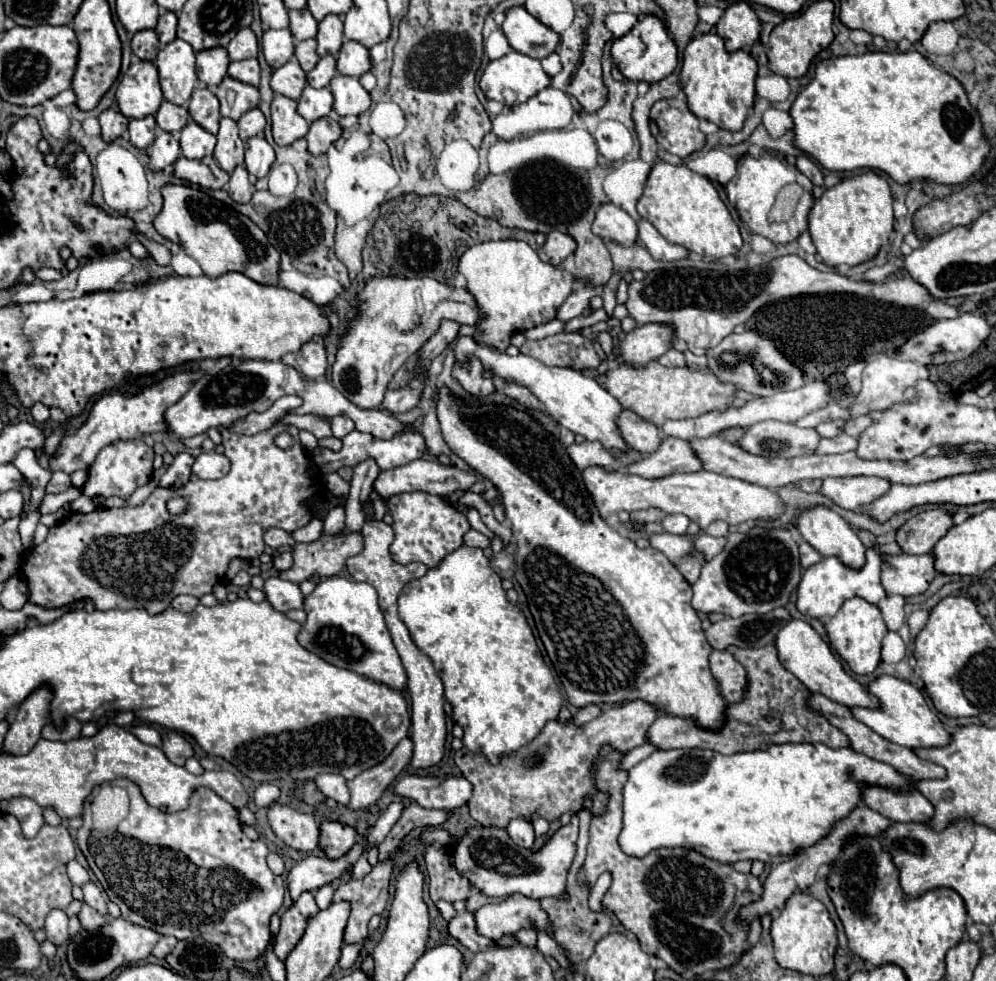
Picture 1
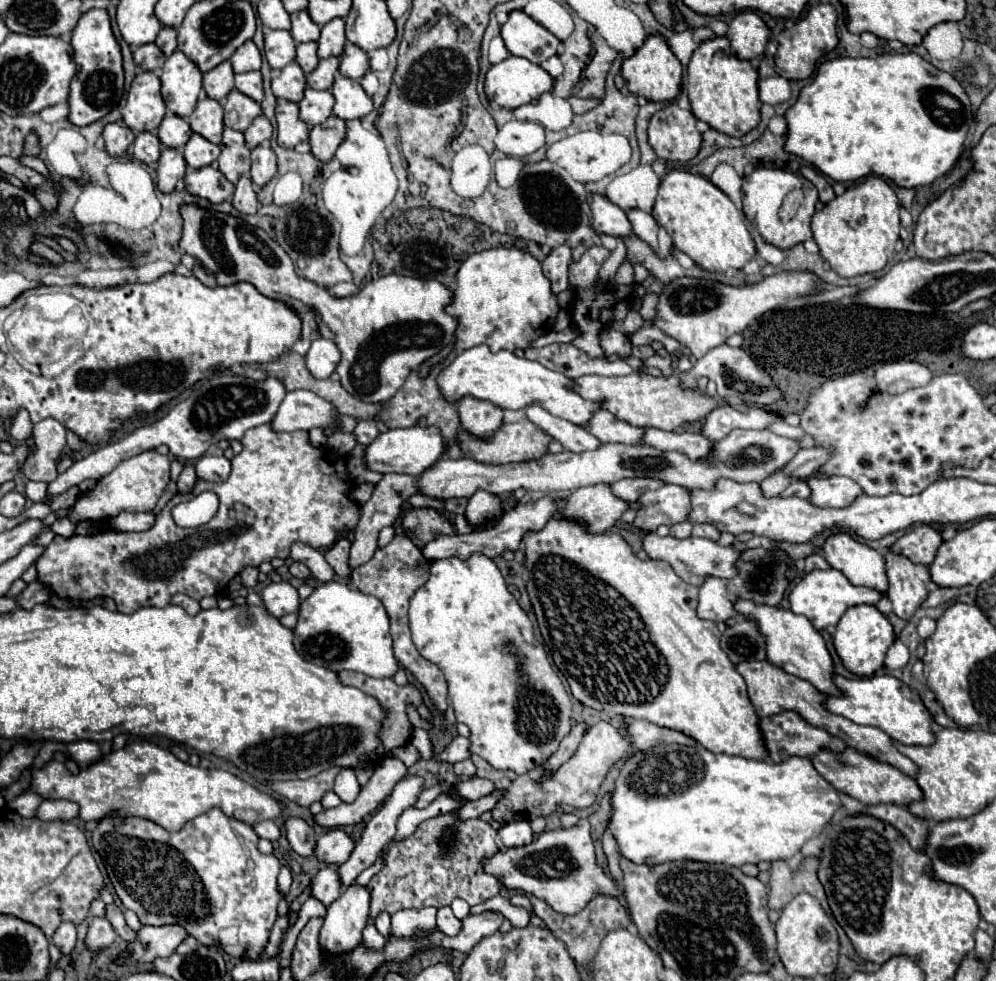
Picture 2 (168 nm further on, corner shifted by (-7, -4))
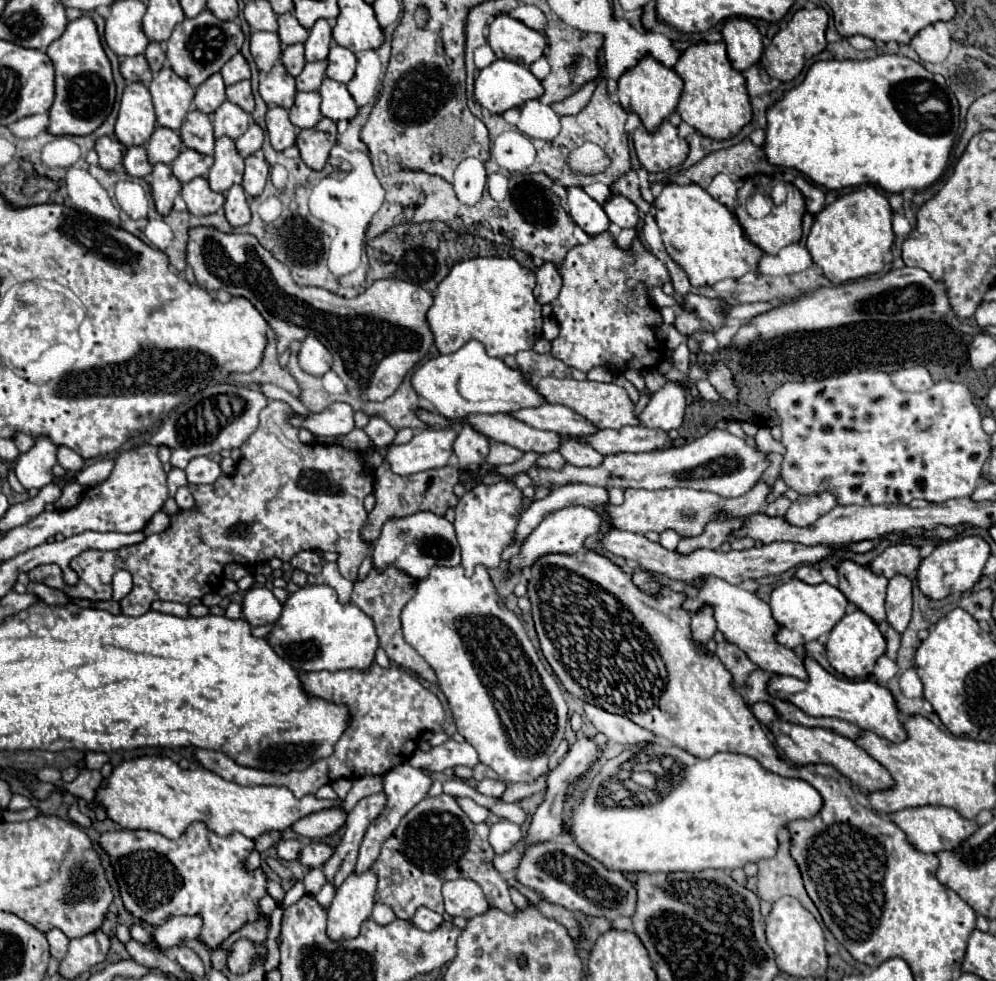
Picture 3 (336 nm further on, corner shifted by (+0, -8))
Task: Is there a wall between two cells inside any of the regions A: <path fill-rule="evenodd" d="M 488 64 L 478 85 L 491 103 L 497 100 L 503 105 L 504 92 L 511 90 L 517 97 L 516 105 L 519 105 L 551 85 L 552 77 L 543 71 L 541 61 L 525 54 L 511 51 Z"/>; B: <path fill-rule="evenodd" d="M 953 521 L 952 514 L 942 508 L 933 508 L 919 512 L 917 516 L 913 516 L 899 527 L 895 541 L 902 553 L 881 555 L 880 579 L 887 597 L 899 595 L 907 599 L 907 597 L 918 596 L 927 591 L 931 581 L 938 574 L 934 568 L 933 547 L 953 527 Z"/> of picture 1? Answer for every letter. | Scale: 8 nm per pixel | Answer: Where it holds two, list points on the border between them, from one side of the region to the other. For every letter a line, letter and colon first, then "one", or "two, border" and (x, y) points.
A: one
B: two, border (902, 553), (917, 554), (931, 553)

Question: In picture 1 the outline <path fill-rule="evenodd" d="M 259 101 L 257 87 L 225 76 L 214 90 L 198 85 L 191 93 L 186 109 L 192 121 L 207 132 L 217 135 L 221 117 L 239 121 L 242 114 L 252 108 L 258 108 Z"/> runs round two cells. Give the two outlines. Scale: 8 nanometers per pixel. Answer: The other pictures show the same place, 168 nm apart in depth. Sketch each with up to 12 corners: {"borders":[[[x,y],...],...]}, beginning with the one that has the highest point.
{"borders":[[[225,76],[213,91],[222,117],[258,108],[257,87]],[[198,85],[191,93],[190,119],[217,135],[220,103],[212,89]]]}

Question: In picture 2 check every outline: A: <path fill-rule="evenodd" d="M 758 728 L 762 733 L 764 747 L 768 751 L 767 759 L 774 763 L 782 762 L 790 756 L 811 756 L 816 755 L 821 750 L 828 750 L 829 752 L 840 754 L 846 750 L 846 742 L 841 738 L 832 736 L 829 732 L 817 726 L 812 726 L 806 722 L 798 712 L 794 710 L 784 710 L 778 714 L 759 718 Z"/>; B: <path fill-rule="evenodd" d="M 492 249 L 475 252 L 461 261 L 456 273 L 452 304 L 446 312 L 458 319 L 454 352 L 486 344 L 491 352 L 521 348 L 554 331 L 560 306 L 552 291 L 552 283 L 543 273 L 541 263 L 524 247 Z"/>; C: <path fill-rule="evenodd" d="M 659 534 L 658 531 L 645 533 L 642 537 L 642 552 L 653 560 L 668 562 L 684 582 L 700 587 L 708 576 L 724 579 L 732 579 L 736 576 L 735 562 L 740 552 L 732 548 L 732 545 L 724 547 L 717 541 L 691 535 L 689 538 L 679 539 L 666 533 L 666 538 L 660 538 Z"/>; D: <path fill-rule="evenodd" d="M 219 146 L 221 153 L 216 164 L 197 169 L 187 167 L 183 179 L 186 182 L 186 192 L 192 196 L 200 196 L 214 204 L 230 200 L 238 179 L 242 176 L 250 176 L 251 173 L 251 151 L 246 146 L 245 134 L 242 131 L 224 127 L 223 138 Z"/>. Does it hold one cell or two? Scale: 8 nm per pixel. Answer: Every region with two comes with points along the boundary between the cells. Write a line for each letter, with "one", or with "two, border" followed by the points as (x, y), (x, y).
A: one
B: one
C: one
D: two, border (215, 165), (224, 175), (234, 185)

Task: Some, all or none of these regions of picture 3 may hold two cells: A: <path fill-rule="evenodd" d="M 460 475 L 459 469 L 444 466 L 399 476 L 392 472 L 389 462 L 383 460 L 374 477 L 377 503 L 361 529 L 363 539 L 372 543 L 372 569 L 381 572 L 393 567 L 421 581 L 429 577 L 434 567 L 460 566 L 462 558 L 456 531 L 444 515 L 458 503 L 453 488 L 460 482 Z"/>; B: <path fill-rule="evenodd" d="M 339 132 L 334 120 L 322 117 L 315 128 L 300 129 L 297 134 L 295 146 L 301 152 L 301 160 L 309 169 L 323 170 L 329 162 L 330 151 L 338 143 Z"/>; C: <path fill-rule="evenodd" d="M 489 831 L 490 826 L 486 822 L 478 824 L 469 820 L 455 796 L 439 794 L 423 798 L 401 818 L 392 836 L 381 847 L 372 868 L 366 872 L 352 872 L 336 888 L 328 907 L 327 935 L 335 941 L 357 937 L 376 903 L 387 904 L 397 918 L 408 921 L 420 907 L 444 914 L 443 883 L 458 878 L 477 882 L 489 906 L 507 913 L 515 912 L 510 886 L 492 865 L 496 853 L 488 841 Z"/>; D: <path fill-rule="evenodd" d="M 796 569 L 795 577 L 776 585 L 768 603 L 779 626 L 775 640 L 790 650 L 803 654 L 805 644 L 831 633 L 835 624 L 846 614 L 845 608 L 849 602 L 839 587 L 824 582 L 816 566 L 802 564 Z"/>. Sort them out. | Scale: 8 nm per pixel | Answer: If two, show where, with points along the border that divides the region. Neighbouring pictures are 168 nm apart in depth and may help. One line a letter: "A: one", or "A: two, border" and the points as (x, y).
A: two, border (443, 515), (424, 510), (400, 517), (391, 517), (381, 527), (373, 543)
B: one
C: two, border (373, 868), (377, 876), (374, 896), (375, 903)
D: two, border (795, 577), (812, 584), (823, 582)

